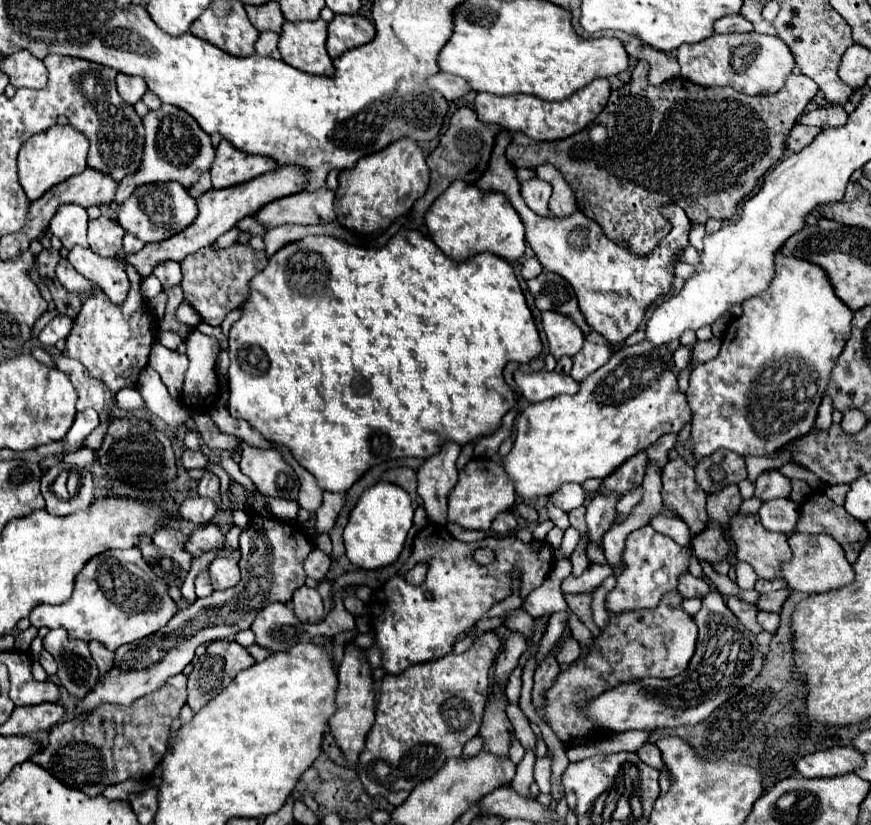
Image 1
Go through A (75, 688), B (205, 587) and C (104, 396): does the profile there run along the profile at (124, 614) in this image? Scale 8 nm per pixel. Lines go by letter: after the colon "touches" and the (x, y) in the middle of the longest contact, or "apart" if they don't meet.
A: touches (68, 634)
B: apart
C: apart

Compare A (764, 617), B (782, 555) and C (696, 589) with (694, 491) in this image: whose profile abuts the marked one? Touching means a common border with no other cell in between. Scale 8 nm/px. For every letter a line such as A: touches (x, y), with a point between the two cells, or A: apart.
A: apart
B: apart
C: apart

